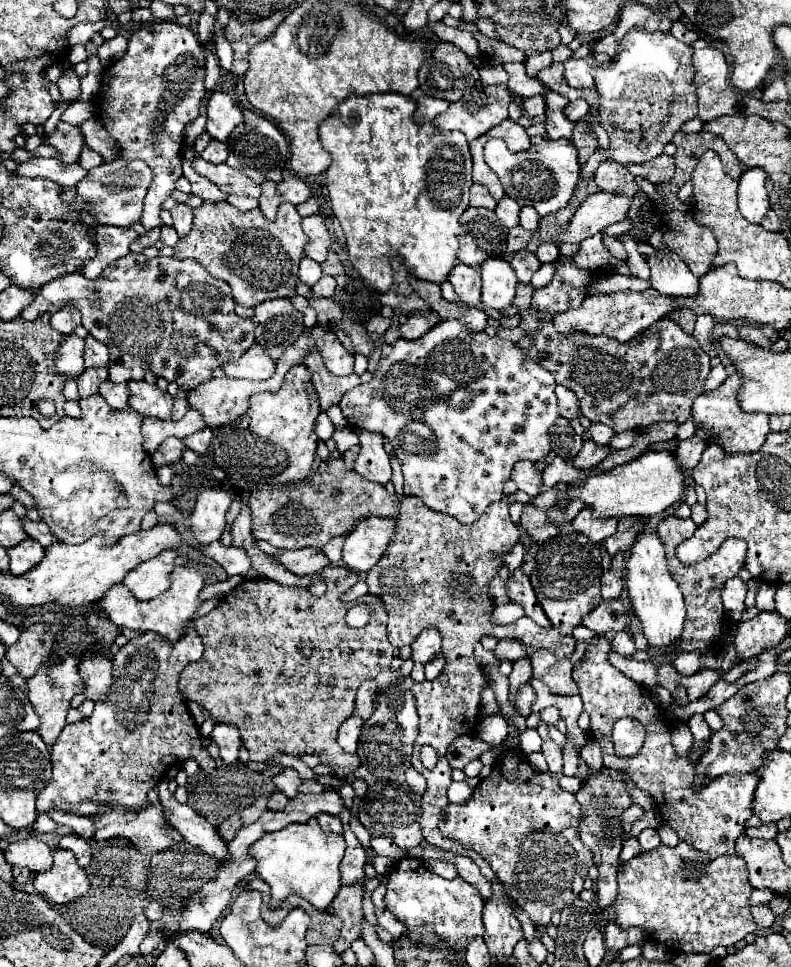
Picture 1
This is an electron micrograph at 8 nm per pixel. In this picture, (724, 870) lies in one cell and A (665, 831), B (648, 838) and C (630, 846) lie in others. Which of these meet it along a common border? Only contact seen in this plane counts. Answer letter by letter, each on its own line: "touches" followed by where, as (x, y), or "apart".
A: touches (670, 845)
B: touches (652, 849)
C: touches (632, 857)

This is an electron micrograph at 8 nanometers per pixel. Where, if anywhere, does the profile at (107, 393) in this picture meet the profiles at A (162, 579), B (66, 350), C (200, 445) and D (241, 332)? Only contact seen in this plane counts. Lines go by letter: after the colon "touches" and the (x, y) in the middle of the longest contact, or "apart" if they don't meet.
A: apart
B: apart
C: apart
D: touches (116, 381)

